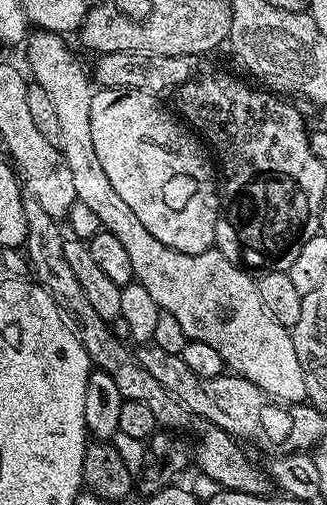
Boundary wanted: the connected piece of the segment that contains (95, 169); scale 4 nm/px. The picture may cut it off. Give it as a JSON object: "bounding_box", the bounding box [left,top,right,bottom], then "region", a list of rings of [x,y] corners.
{"bounding_box":[25,29,306,405],"region":[[[34,29],[29,32],[25,40],[26,63],[30,66],[29,74],[33,82],[48,93],[52,101],[52,109],[56,112],[56,126],[60,128],[60,141],[57,143],[64,161],[68,161],[68,169],[72,169],[72,185],[76,185],[76,197],[79,203],[88,205],[88,209],[96,212],[100,217],[102,230],[112,233],[128,249],[128,258],[132,261],[134,278],[156,300],[156,305],[163,311],[172,313],[176,321],[180,321],[180,329],[184,329],[187,340],[195,339],[204,341],[204,345],[212,345],[216,353],[220,353],[223,364],[233,374],[242,375],[248,381],[257,385],[271,400],[283,405],[298,405],[306,399],[306,386],[304,385],[304,373],[300,369],[300,357],[296,357],[296,345],[293,334],[287,328],[281,327],[264,309],[264,301],[260,301],[260,293],[255,276],[249,270],[237,267],[228,257],[224,257],[217,249],[211,249],[204,253],[180,253],[176,249],[166,247],[128,209],[128,204],[112,189],[112,181],[104,177],[104,169],[100,165],[100,157],[96,157],[96,149],[92,145],[92,90],[91,80],[82,72],[75,57],[70,53],[70,47],[65,43],[63,36],[56,31],[43,31]]]}

